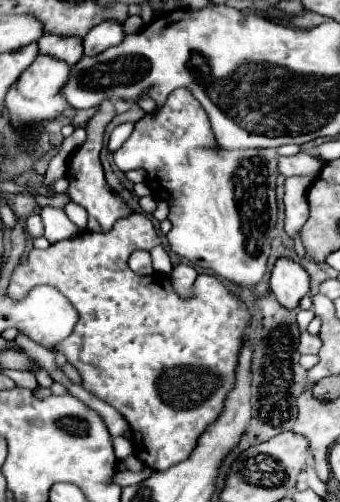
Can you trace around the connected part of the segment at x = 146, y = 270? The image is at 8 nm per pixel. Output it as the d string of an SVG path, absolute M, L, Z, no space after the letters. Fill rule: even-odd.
M135 250L131 254L131 270L135 274L151 274L153 268L151 268L151 256L147 250Z

